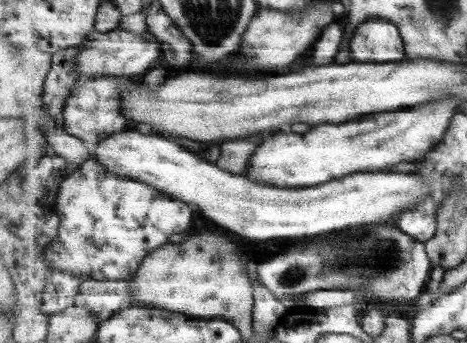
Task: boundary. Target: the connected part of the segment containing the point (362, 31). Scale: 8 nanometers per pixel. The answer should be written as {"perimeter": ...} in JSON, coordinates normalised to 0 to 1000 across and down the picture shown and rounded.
{"perimeter":[[[827,55],[777,64],[745,143],[760,184],[850,184],[872,169],[859,87]]]}

